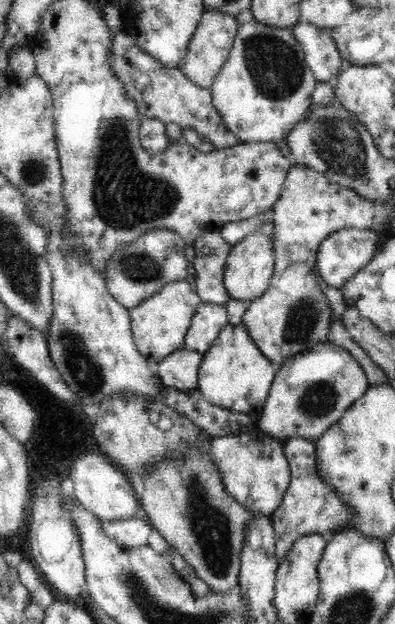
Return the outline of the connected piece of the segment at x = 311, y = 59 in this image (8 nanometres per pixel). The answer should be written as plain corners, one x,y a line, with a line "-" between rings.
298,20
293,27
293,36
303,48
306,63
314,73
316,82
328,82
342,73
341,55
330,29
324,31
306,20

